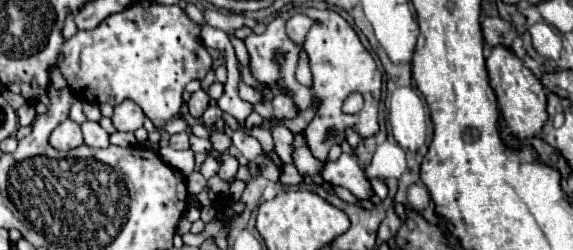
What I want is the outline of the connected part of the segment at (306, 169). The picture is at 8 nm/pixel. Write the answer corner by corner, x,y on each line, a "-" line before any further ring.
297,134
295,136
295,142
293,142
293,158
295,158
295,168
303,174
303,176
315,176
315,174
321,174
323,170
323,164
313,158
313,154
309,152
307,148
307,142
303,138
303,134

